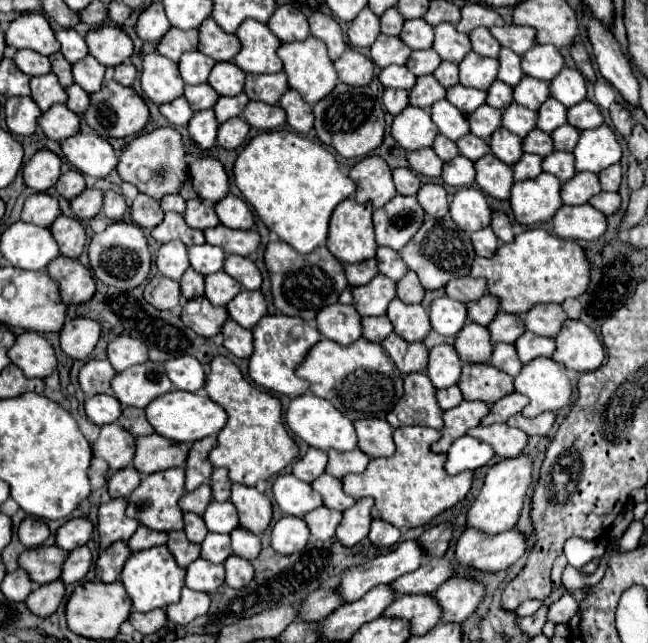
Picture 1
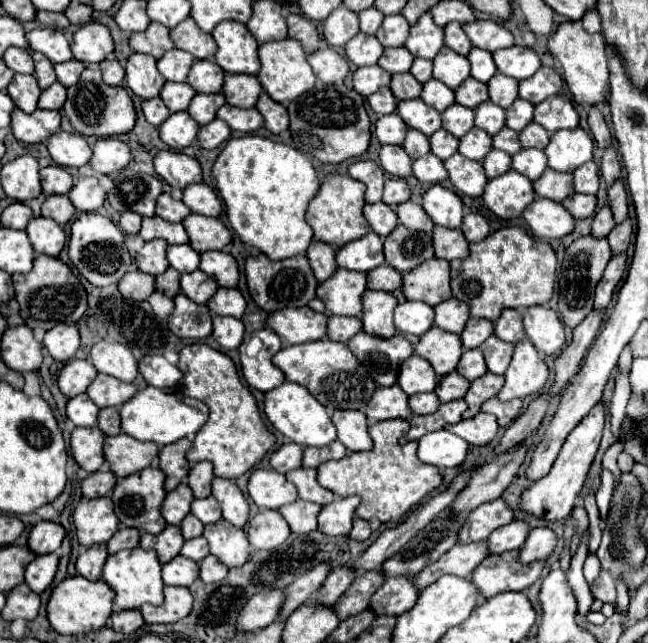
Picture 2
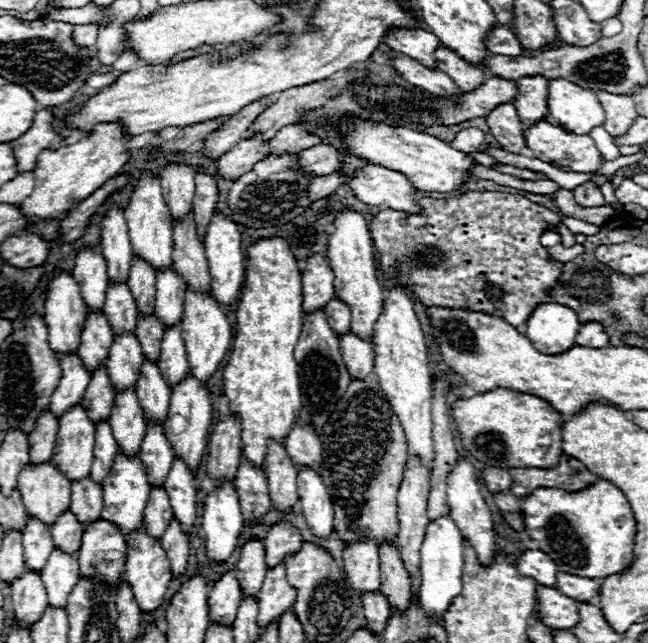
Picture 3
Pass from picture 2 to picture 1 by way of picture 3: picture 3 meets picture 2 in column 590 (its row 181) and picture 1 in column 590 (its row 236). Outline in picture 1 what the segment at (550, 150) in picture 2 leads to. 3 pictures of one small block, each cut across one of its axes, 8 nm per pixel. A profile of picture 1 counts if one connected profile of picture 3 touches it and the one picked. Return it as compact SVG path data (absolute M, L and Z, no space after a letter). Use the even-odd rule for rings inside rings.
M602 124L600 128L594 130L584 130L580 134L580 140L574 148L576 156L576 170L578 172L594 172L598 174L600 170L618 164L622 158L622 146L614 134L612 128Z

